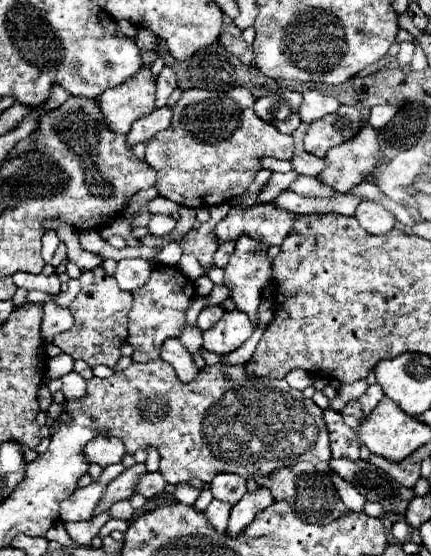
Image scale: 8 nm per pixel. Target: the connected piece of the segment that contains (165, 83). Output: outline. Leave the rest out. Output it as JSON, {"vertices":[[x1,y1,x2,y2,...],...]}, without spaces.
{"vertices":[[164,66,164,70,160,72,160,76,158,76,156,84,158,84,158,92,156,92,156,106,160,108,160,106,164,106,164,104,168,102,168,98,170,98,170,94,172,94,172,90,178,86,178,84,176,84,176,74,174,74,168,66]]}

